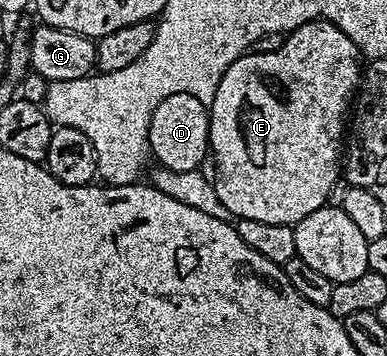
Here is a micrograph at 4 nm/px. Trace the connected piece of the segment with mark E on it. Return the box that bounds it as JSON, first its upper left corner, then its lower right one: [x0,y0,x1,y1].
[209,20,361,227]

